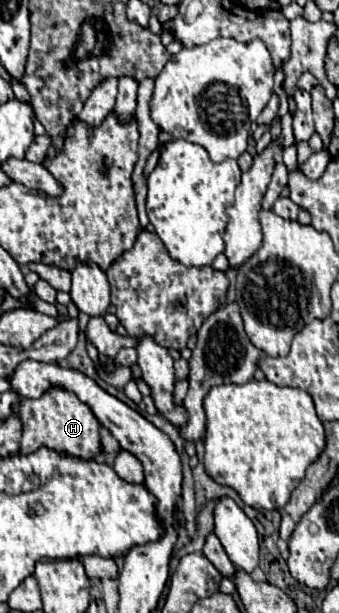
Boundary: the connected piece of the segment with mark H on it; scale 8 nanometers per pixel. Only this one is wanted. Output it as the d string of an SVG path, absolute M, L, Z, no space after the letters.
M49 388L37 400L21 400L21 422L25 422L21 452L29 454L37 450L37 446L49 446L51 450L65 450L69 454L77 454L79 458L95 458L101 452L101 436L99 422L91 408L83 404L73 392L65 388Z

